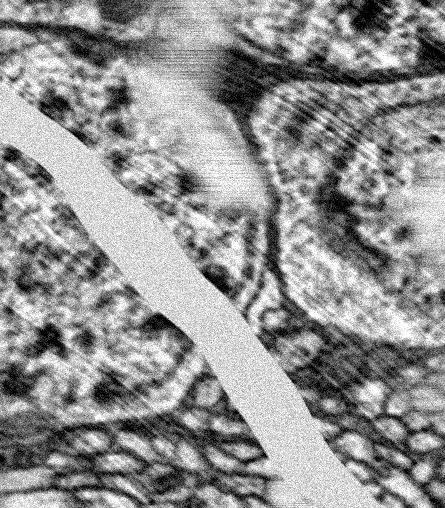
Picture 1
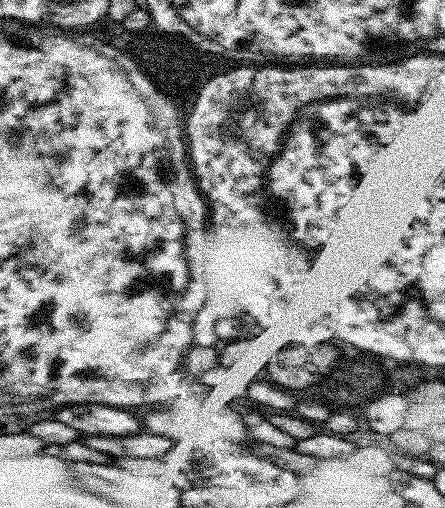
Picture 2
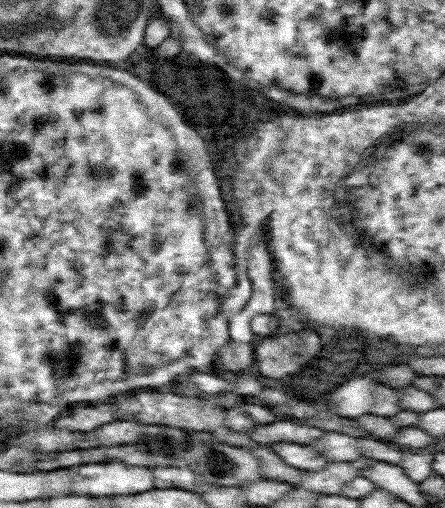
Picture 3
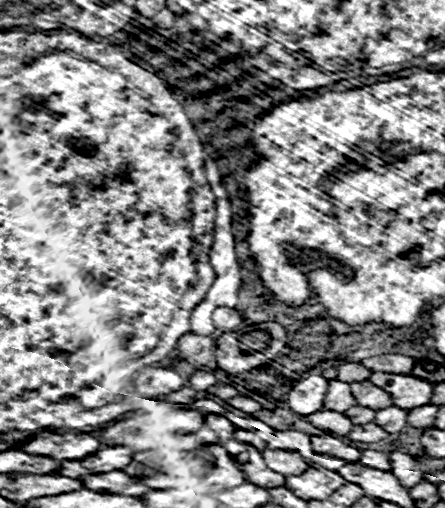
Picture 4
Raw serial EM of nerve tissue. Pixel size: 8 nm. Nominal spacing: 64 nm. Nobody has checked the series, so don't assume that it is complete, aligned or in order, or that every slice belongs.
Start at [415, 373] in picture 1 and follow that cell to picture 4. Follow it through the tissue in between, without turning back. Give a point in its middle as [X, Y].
[348, 373]

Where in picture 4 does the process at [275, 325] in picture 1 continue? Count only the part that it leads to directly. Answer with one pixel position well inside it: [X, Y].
[225, 317]

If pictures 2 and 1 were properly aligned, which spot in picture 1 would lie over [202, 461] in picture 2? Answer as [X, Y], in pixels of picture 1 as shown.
[151, 476]

